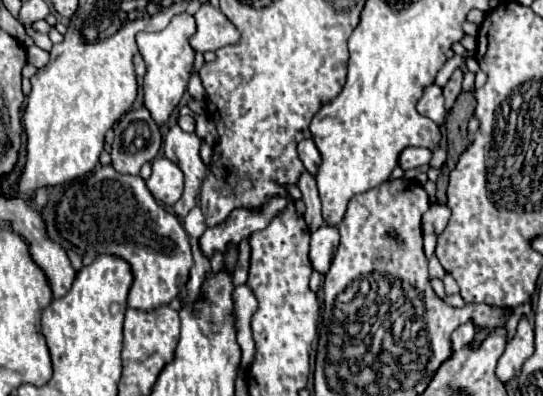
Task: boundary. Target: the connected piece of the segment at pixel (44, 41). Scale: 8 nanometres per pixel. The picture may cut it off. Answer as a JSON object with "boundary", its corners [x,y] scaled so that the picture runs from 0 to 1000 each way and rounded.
{"boundary":[[[48,61],[44,71],[48,71],[48,81],[52,81],[52,91],[55,91],[61,98],[66,116],[92,131],[92,126],[98,119],[98,111],[87,86],[79,86],[64,76],[59,76],[59,66],[55,66],[55,61]]]}

